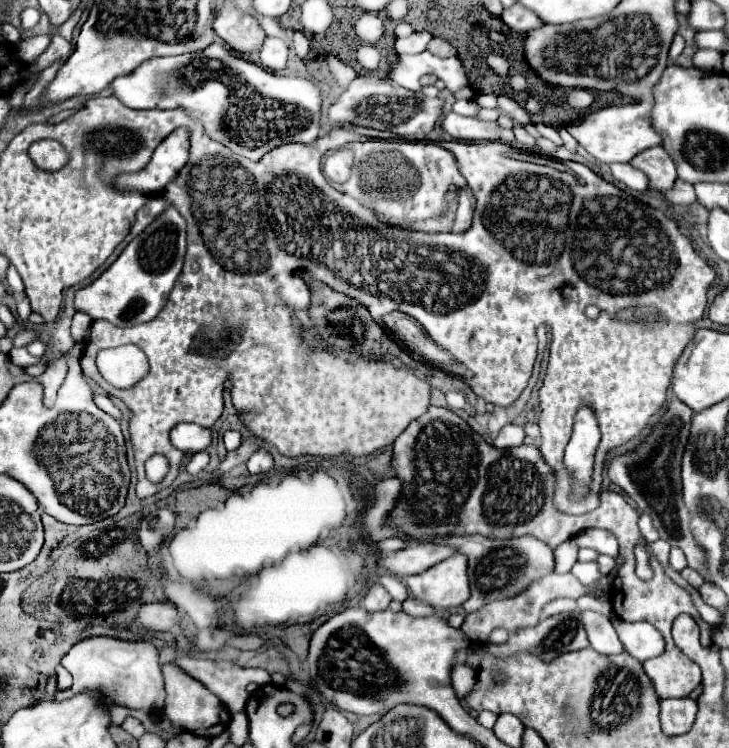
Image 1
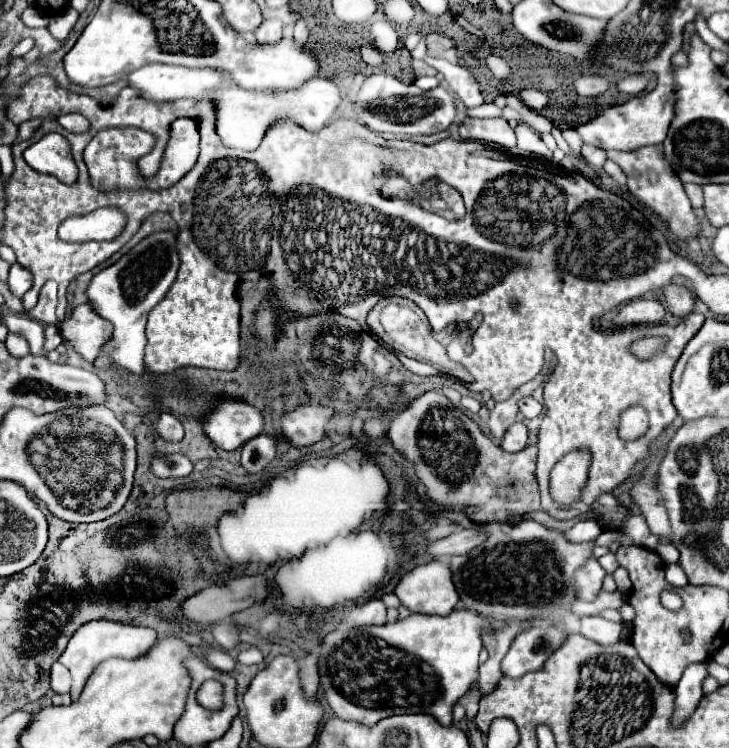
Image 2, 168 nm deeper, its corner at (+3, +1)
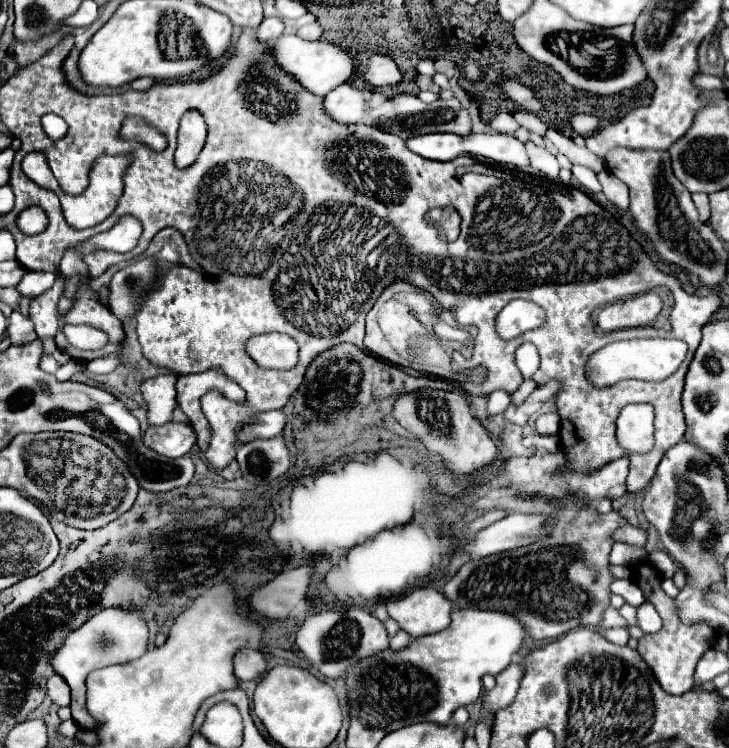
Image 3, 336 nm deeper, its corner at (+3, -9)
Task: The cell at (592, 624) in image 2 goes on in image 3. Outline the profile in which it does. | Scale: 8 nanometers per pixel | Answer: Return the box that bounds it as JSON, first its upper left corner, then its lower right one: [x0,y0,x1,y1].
[601,628,629,646]

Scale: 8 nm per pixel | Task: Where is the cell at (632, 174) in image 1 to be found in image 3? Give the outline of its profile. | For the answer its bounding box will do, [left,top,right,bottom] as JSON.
[599,170,629,210]

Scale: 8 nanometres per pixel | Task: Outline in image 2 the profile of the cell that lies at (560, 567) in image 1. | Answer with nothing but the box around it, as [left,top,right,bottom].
[565,518,603,542]

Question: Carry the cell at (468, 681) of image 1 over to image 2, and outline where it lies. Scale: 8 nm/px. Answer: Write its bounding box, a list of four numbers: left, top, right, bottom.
[459,684,479,722]

